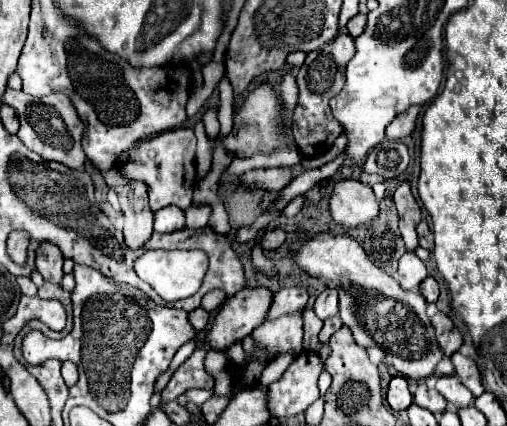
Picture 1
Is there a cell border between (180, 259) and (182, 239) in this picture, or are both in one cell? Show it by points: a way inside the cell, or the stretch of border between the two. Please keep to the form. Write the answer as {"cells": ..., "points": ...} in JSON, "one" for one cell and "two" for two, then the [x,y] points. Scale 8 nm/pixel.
{"cells":"two","points":[[143,249],[165,249],[170,251],[176,249],[201,249],[205,251],[206,255],[208,255],[208,270],[199,291],[195,295]]}

